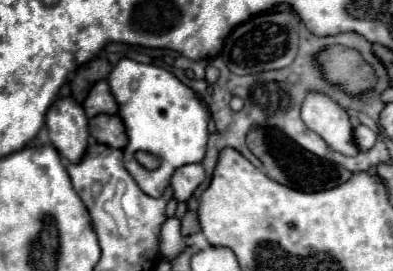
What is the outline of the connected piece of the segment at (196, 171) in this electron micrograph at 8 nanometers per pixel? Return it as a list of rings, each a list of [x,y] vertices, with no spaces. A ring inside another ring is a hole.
[[[201,163],[179,167],[171,179],[171,187],[175,189],[175,199],[187,201],[193,195],[193,191],[203,183],[203,179],[205,179],[205,169]]]

